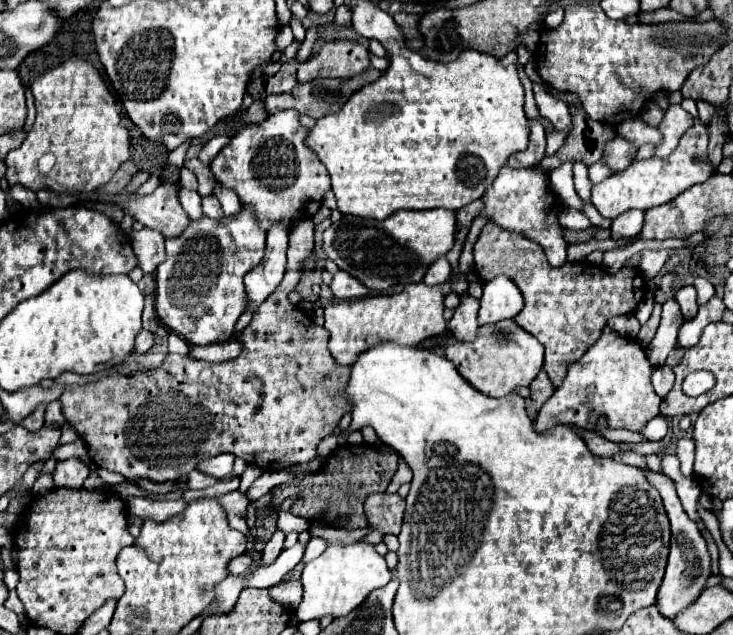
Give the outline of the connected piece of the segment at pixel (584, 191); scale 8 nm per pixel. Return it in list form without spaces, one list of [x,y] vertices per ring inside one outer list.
[[[579,161],[575,167],[573,167],[573,173],[575,173],[575,191],[577,195],[585,201],[585,203],[591,203],[591,181],[587,177],[587,167]]]

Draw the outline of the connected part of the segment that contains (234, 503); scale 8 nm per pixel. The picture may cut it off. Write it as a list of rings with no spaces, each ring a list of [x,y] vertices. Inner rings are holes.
[[[233,491],[233,493],[227,493],[227,495],[219,495],[219,503],[221,503],[221,507],[227,514],[230,526],[249,536],[251,529],[244,518],[245,509],[249,507],[249,501],[245,499],[245,495],[239,493],[239,491]]]

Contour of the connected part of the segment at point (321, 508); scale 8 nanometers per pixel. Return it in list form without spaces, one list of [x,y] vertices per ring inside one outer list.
[[[385,447],[385,449],[371,449],[371,451],[367,451],[367,455],[341,457],[341,459],[337,459],[335,463],[337,463],[337,467],[333,465],[333,461],[331,461],[331,465],[329,465],[329,461],[327,461],[327,465],[323,465],[323,469],[321,469],[319,473],[315,473],[313,477],[305,477],[303,481],[293,481],[293,483],[289,483],[289,485],[279,485],[279,487],[275,487],[275,489],[271,491],[271,495],[273,495],[273,497],[271,497],[271,503],[273,503],[275,507],[279,507],[287,497],[301,493],[303,499],[291,507],[291,513],[293,513],[293,515],[303,517],[303,519],[307,519],[307,521],[327,523],[327,525],[333,525],[333,519],[347,517],[347,521],[343,523],[345,529],[361,529],[361,527],[365,527],[365,525],[367,525],[367,519],[365,519],[365,515],[363,515],[363,501],[365,501],[367,495],[371,495],[371,493],[381,493],[381,491],[387,489],[389,481],[393,479],[395,471],[397,471],[399,455],[397,455],[393,449]]]

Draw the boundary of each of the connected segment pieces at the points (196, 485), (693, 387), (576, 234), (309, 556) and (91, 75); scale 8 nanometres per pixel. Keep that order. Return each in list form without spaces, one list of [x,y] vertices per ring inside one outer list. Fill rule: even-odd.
[[[197,469],[189,473],[189,479],[187,479],[187,487],[189,489],[207,489],[211,485],[215,485],[217,481],[213,477],[203,477]]]
[[[700,370],[690,373],[686,377],[686,394],[697,397],[710,391],[715,383],[715,377],[711,372]]]
[[[593,226],[584,231],[571,231],[566,228],[563,228],[563,235],[568,243],[585,242],[593,239],[593,233],[598,230],[600,230],[600,228]]]
[[[318,537],[310,538],[305,549],[305,554],[302,558],[303,562],[306,564],[314,558],[320,556],[326,547],[327,543],[324,539]]]
[[[69,59],[63,65],[39,75],[31,85],[37,119],[23,145],[7,153],[7,183],[23,185],[31,191],[49,189],[55,193],[97,191],[129,159],[129,133],[121,127],[119,107],[109,93],[99,71],[81,59]],[[45,153],[55,153],[57,161],[47,179],[41,179],[37,161]]]

